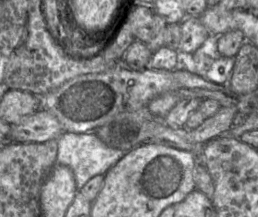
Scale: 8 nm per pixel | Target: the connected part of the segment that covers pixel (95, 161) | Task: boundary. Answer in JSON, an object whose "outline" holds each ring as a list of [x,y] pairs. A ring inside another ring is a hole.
{"outline":[[[63,132],[57,138],[56,163],[69,167],[78,191],[96,175],[105,175],[127,152],[108,147],[94,132]]]}

